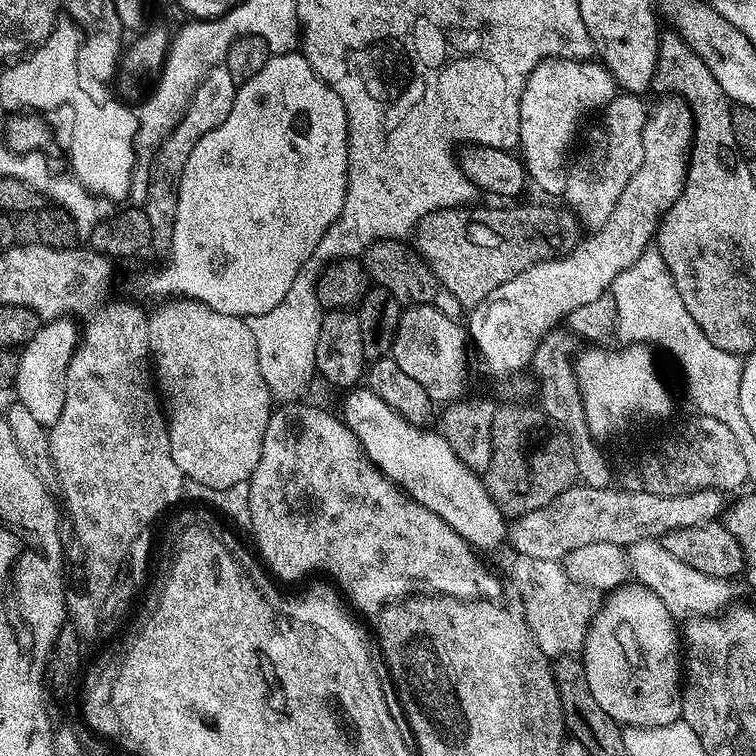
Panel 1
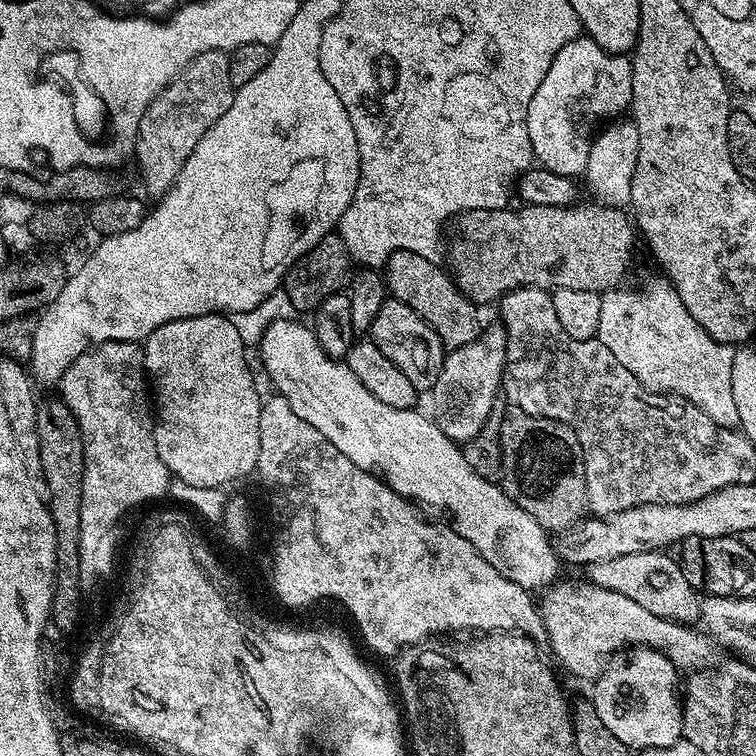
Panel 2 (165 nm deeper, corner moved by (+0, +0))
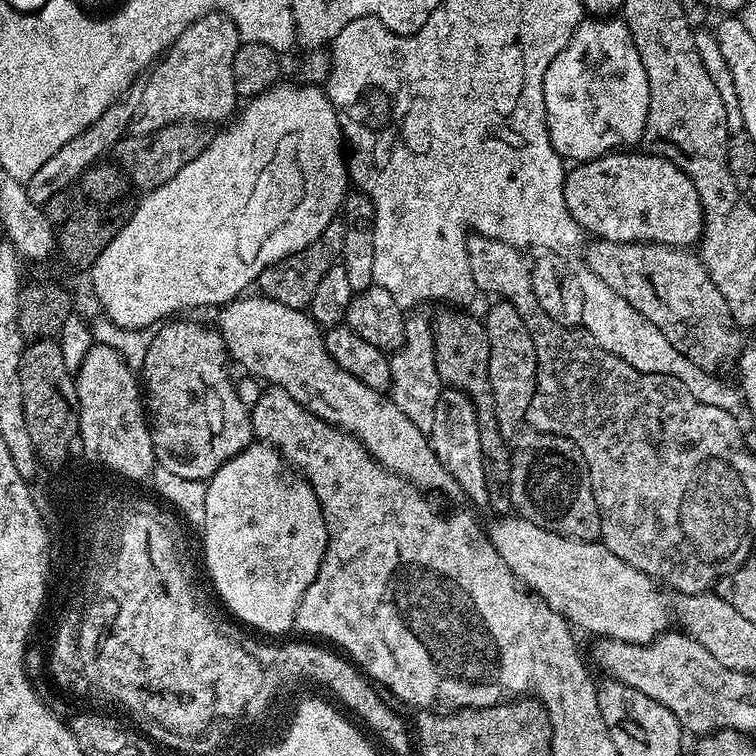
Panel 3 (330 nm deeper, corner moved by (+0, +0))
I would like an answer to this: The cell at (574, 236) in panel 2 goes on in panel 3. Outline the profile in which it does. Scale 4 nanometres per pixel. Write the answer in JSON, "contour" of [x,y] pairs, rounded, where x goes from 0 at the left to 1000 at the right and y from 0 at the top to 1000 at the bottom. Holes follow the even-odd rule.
{"contour":[[[784,316],[782,321],[772,339],[778,348],[774,349],[776,358],[796,368],[796,373],[802,373],[802,378],[807,378],[812,389],[828,394],[828,399],[833,399],[833,405],[839,405],[839,410],[844,410],[849,421],[858,423],[893,460],[931,471],[929,485],[938,495],[951,493],[956,481],[975,480],[981,464],[980,435],[975,434],[966,407],[960,405],[960,397],[951,388],[950,378],[939,373],[939,362],[919,332],[884,328],[878,323],[824,323],[791,316]]]}

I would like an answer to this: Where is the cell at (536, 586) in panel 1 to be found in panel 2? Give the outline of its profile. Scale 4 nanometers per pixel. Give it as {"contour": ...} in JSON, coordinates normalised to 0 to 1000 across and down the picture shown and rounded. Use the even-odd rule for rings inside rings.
{"contour":[[[782,770],[772,772],[731,771],[718,779],[712,803],[720,824],[722,852],[751,889],[769,894],[776,902],[787,901],[799,888],[802,874],[811,865],[832,854],[856,854],[873,862],[896,886],[926,886],[942,868],[944,852],[935,840],[918,836],[917,829],[893,820],[882,820],[844,802],[828,786],[794,778]]]}

